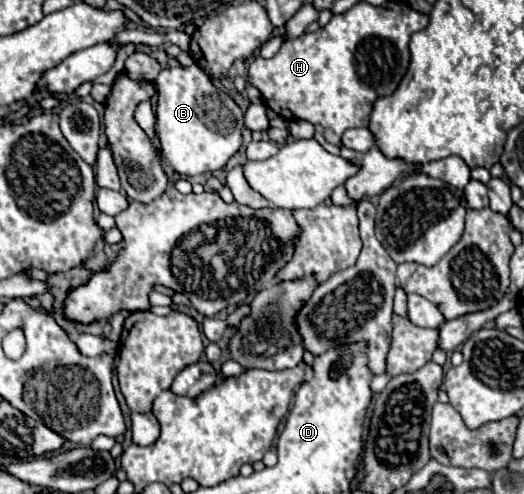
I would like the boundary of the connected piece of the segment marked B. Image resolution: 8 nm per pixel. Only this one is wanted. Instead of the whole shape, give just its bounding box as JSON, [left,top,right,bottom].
[153,64,243,176]

